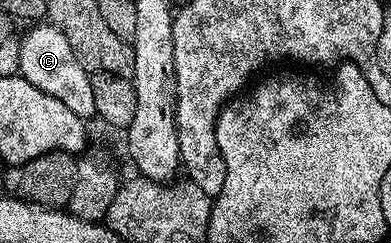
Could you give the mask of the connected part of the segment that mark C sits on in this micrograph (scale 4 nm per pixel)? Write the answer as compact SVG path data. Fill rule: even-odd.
M33 24L29 31L22 36L17 46L20 77L25 78L35 88L47 92L47 96L55 96L55 100L63 100L75 116L89 120L97 113L95 94L91 92L91 75L88 70L75 60L75 52L71 52L71 44L67 44L67 36L59 32L51 24Z

